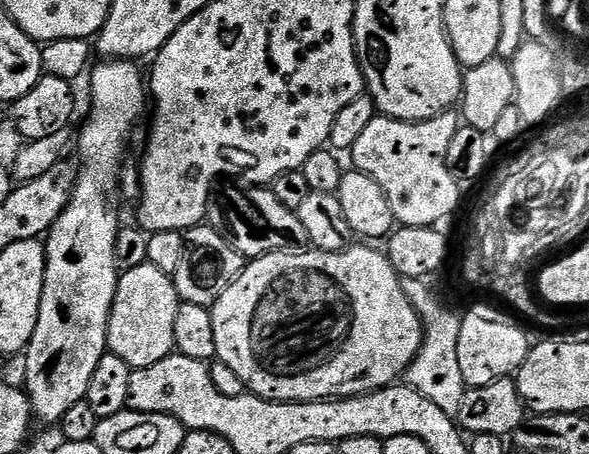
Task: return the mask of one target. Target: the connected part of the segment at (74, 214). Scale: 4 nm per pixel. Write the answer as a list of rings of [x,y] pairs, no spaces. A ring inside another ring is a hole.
[[[103,60],[98,63],[94,69],[90,71],[89,79],[91,78],[91,111],[87,114],[87,123],[83,126],[83,131],[80,132],[79,138],[77,134],[77,146],[79,142],[79,162],[77,161],[78,170],[75,175],[75,191],[71,194],[71,203],[63,210],[59,219],[53,223],[50,230],[45,235],[45,245],[47,247],[47,268],[45,270],[45,288],[41,296],[41,308],[37,316],[37,328],[31,337],[31,343],[27,345],[25,351],[25,359],[27,358],[27,383],[25,389],[27,397],[31,399],[31,413],[36,419],[39,418],[43,422],[51,422],[57,424],[65,416],[65,412],[69,412],[69,408],[73,408],[73,404],[84,401],[87,397],[87,389],[89,388],[89,380],[93,380],[93,372],[97,368],[98,362],[101,361],[101,356],[108,353],[107,348],[107,325],[111,319],[111,309],[113,308],[113,300],[115,293],[119,287],[120,270],[117,268],[117,260],[115,259],[115,245],[121,229],[121,221],[119,222],[119,202],[121,203],[121,167],[124,165],[123,153],[127,150],[127,141],[131,138],[131,133],[135,130],[135,125],[139,122],[139,117],[143,114],[143,109],[148,109],[149,106],[149,90],[145,85],[145,74],[138,70],[136,63],[131,60]]]

